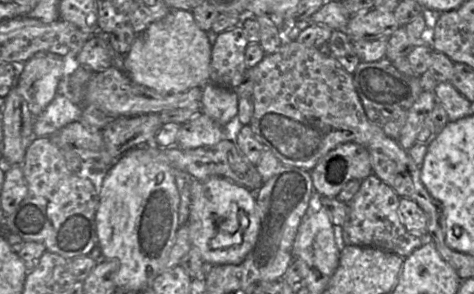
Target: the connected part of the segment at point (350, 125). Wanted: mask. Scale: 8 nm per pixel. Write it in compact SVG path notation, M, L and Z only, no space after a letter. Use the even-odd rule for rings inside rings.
M284 41L275 53L266 55L261 62L251 68L251 77L254 113L250 127L265 149L269 149L282 165L310 172L322 157L341 144L359 144L369 153L373 174L389 185L400 198L412 199L425 212L430 239L430 233L436 231L436 222L440 221L440 206L423 186L420 180L420 167L408 155L408 150L404 150L397 140L388 137L380 127L367 118L354 86L353 74L347 73L331 55L326 56L315 47L306 46L298 41Z

